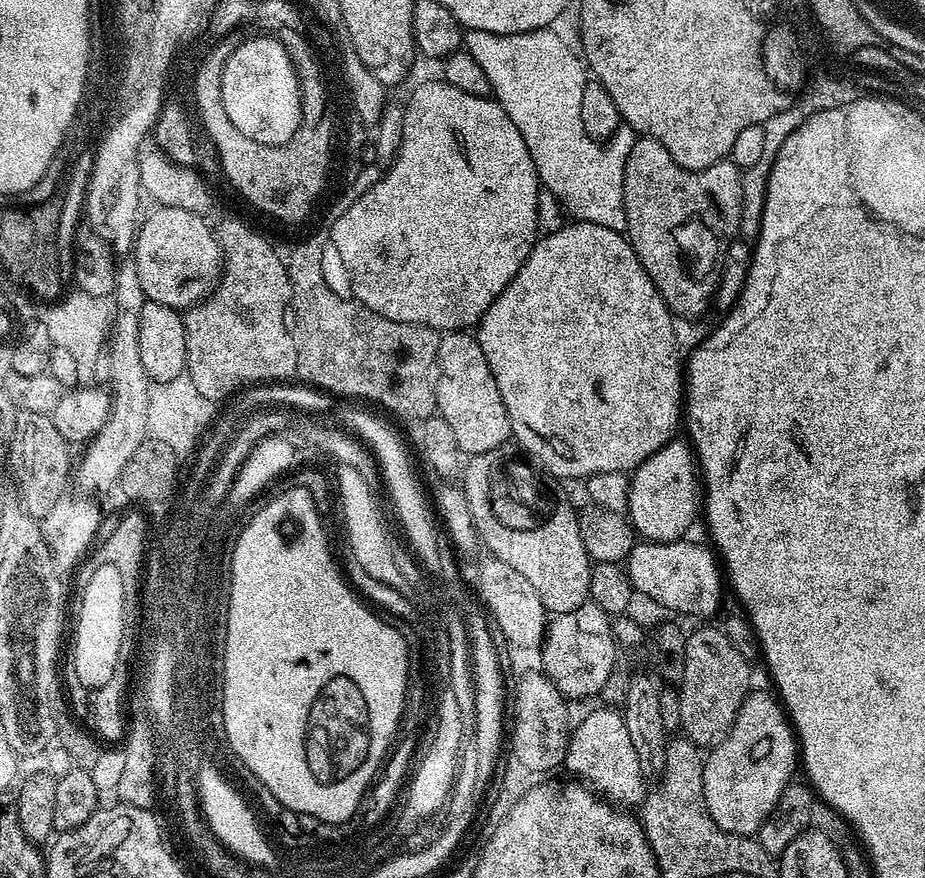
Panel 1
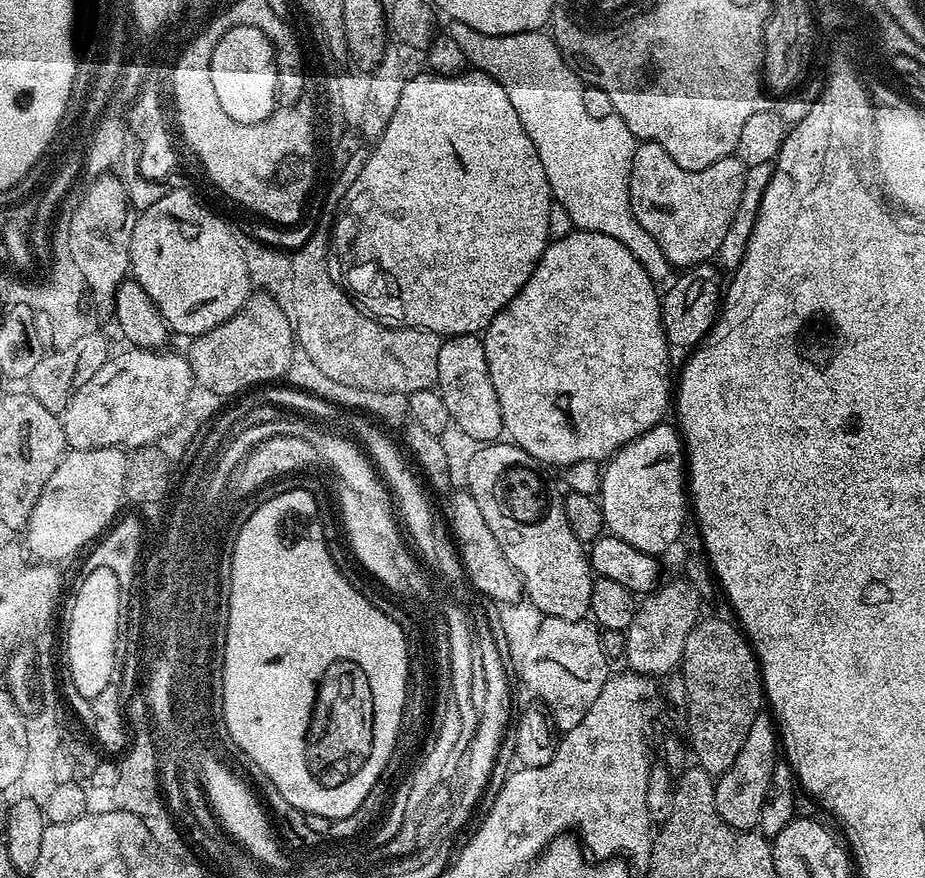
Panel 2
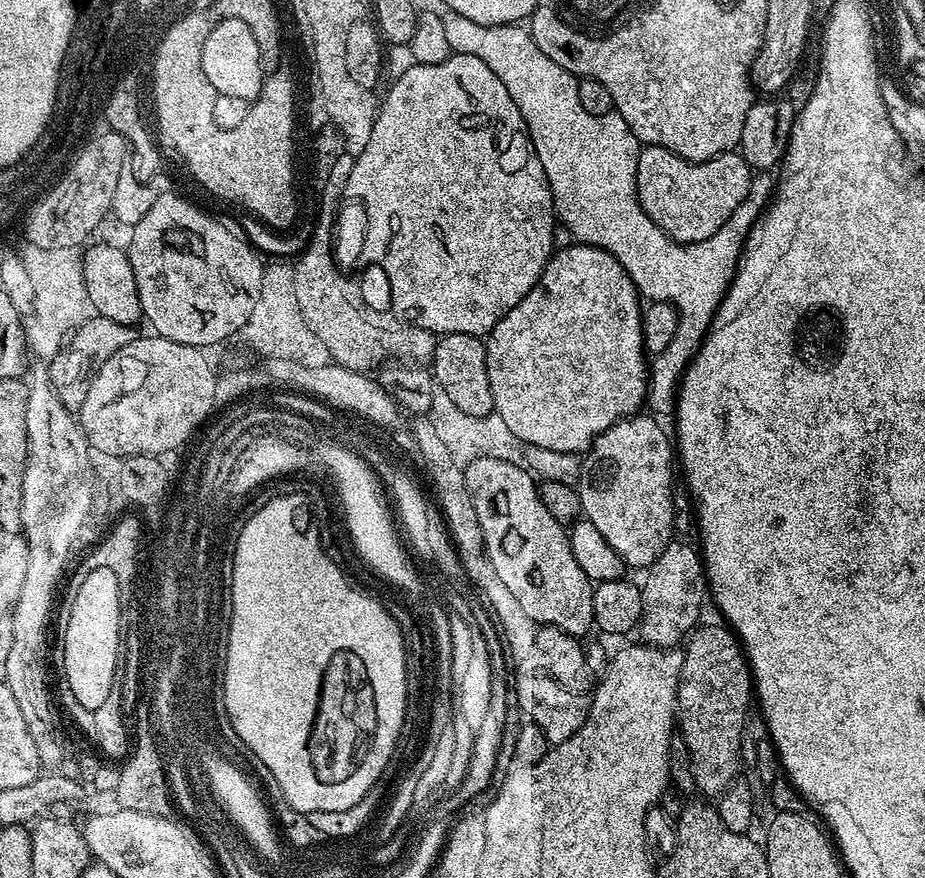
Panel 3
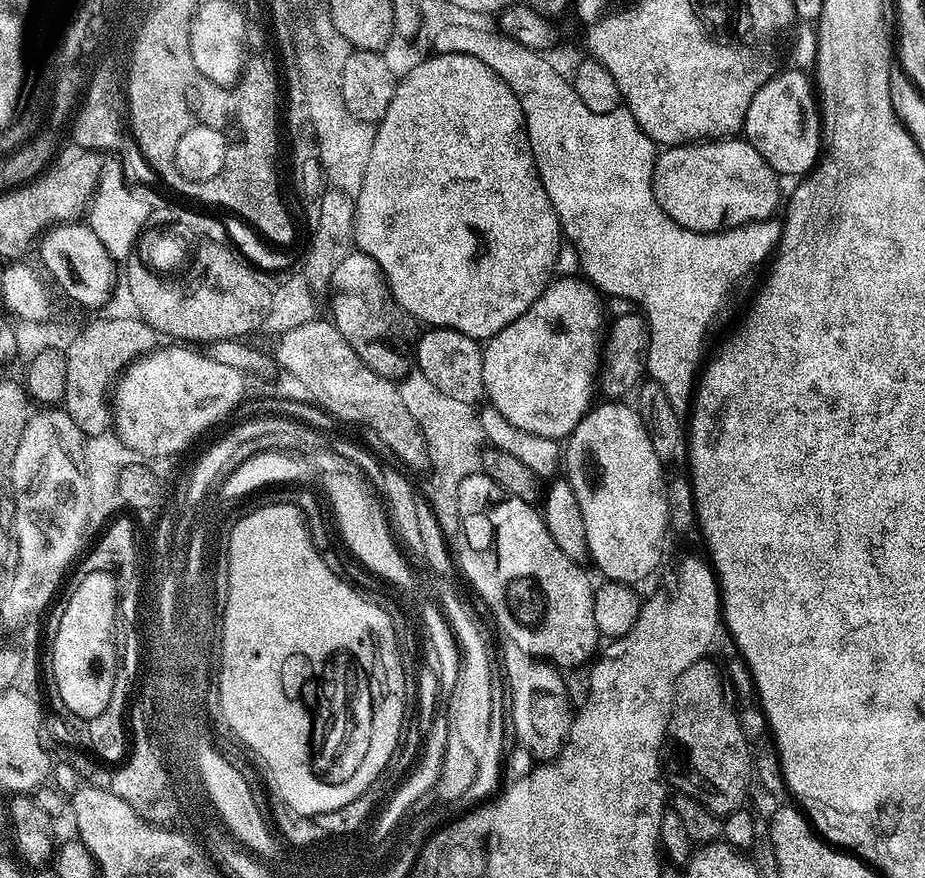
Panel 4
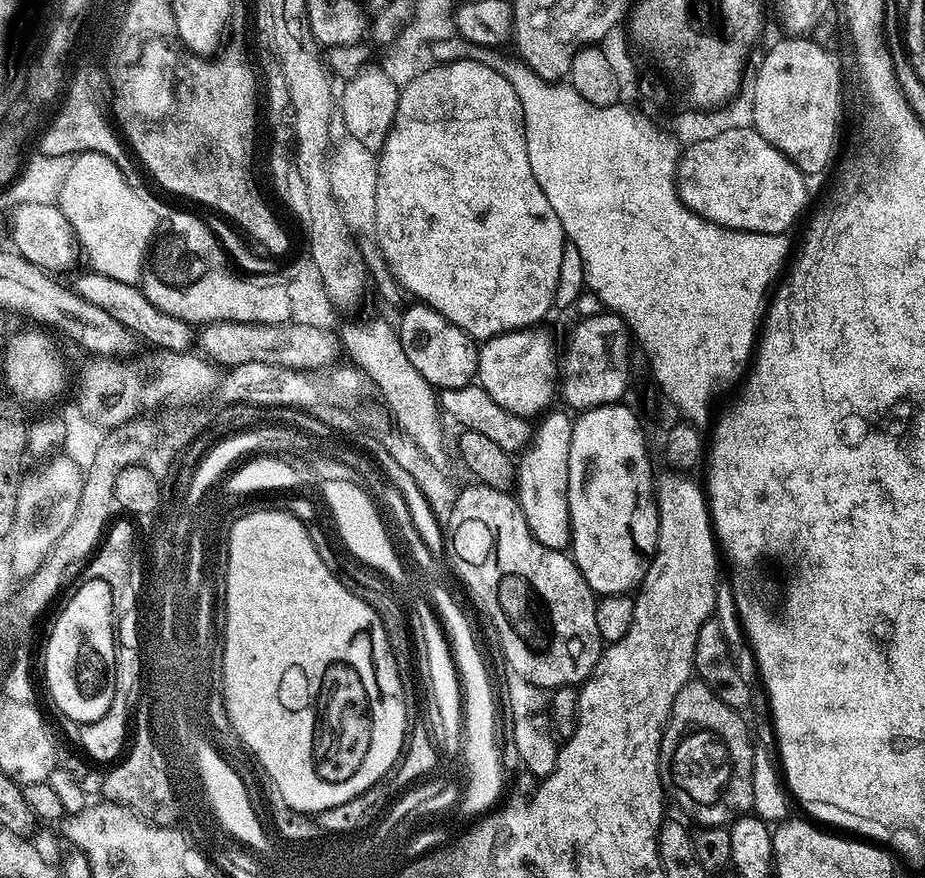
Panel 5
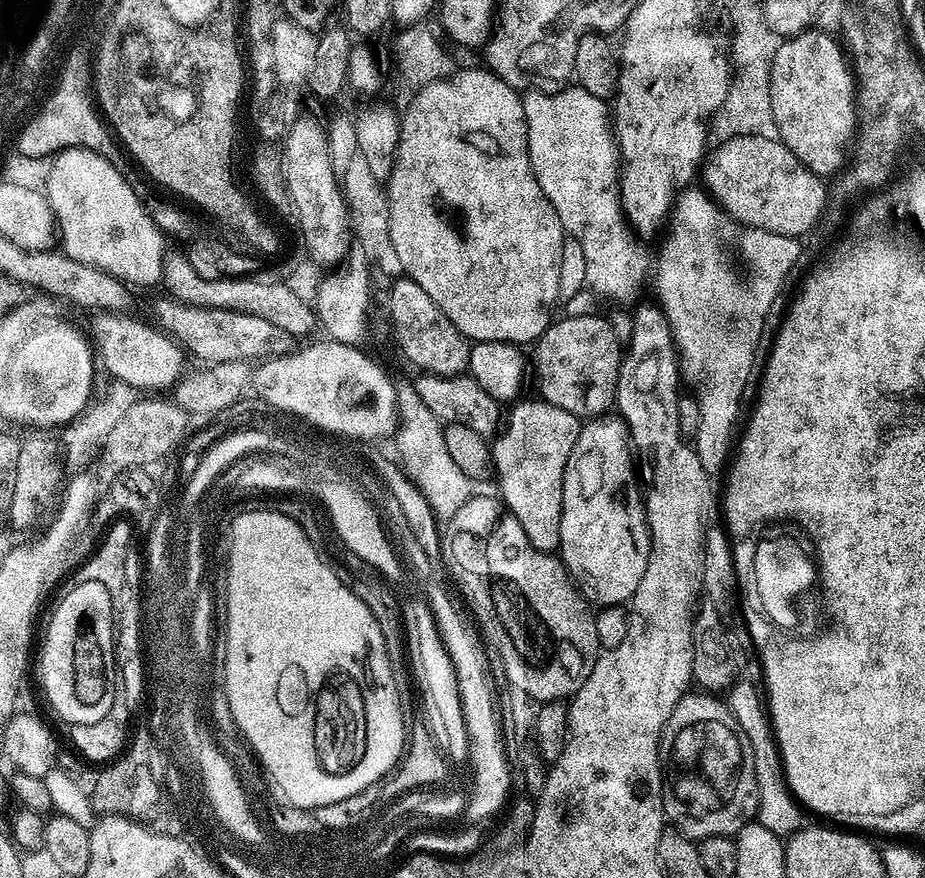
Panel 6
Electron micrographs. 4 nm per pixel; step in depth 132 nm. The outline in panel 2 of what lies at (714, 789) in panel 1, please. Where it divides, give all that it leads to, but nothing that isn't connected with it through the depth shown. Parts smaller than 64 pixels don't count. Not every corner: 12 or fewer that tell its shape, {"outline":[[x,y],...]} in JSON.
{"outline":[[758,715],[734,766],[715,781],[716,812],[759,825],[777,761],[777,725]]}

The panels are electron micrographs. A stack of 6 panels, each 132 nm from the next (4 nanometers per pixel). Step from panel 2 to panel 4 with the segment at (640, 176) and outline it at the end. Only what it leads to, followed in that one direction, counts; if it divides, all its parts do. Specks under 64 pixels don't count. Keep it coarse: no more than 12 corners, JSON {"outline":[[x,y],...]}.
{"outline":[[743,138],[668,146],[652,193],[678,226],[722,232],[781,207]]}

